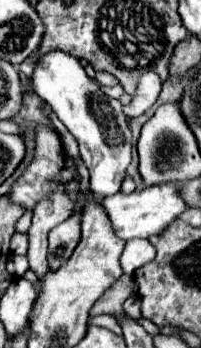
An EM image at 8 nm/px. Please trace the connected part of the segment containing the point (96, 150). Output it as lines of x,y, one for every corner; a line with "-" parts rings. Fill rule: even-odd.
48,51
36,61
32,87
76,137
84,165
90,171
90,189
100,197
118,193
126,177
126,167
132,161
132,131
126,115
122,115
122,103
104,95
100,83
88,77
80,59
66,55
66,51

